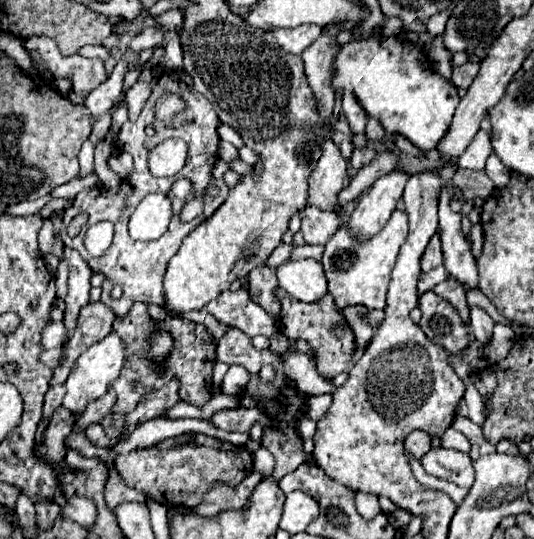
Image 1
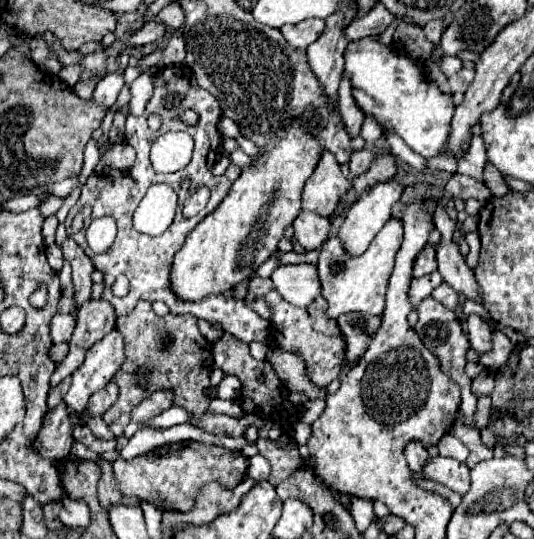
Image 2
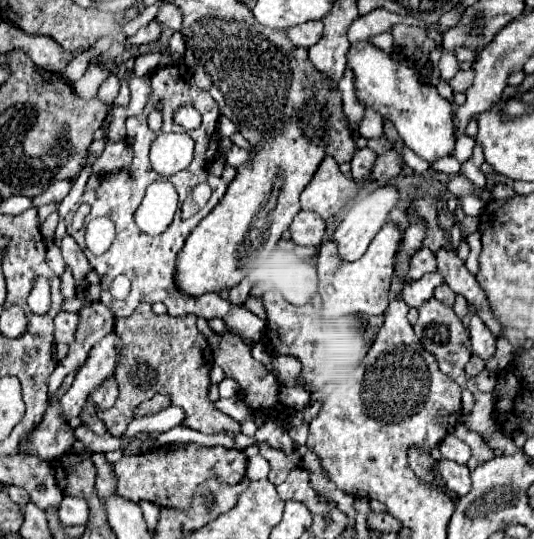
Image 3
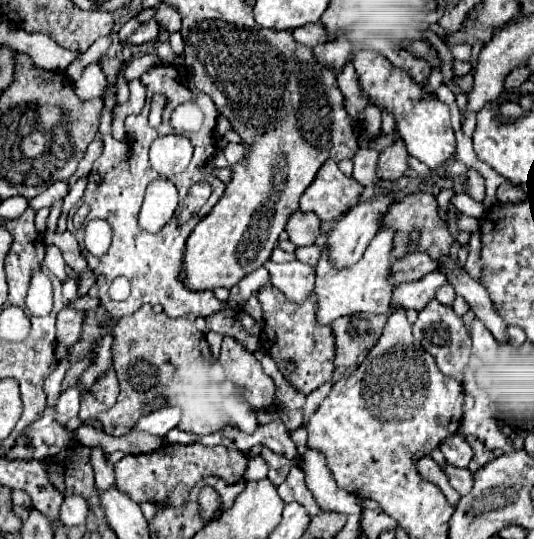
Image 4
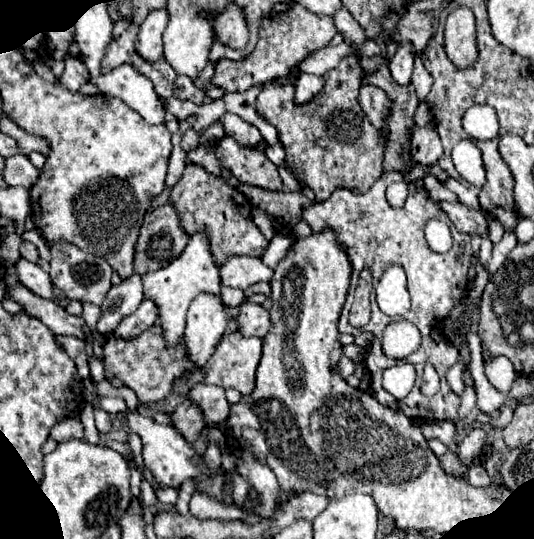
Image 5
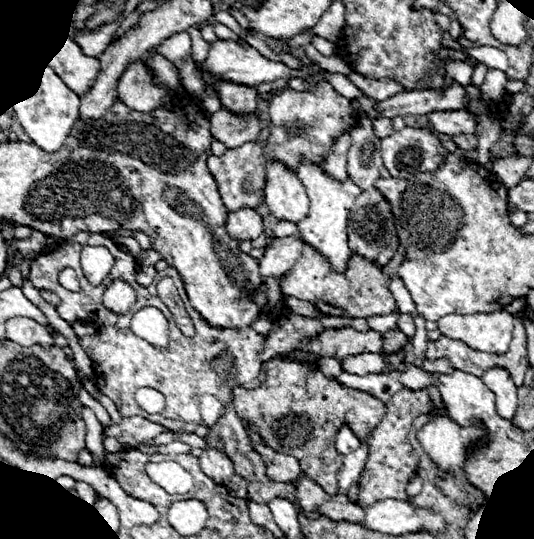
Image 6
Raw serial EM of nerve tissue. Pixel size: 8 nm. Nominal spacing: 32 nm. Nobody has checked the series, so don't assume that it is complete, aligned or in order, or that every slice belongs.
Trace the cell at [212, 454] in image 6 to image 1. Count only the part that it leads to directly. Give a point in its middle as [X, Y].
[56, 332]

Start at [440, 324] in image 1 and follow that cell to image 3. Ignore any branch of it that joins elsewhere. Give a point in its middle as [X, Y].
[441, 332]

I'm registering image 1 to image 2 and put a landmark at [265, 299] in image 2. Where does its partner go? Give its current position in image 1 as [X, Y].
[269, 293]

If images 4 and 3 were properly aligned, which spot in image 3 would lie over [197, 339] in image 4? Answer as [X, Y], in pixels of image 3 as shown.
[197, 339]

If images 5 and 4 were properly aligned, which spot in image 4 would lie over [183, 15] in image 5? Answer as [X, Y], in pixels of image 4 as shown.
[250, 537]

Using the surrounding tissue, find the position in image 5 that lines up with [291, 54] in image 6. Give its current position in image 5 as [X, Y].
[117, 427]

